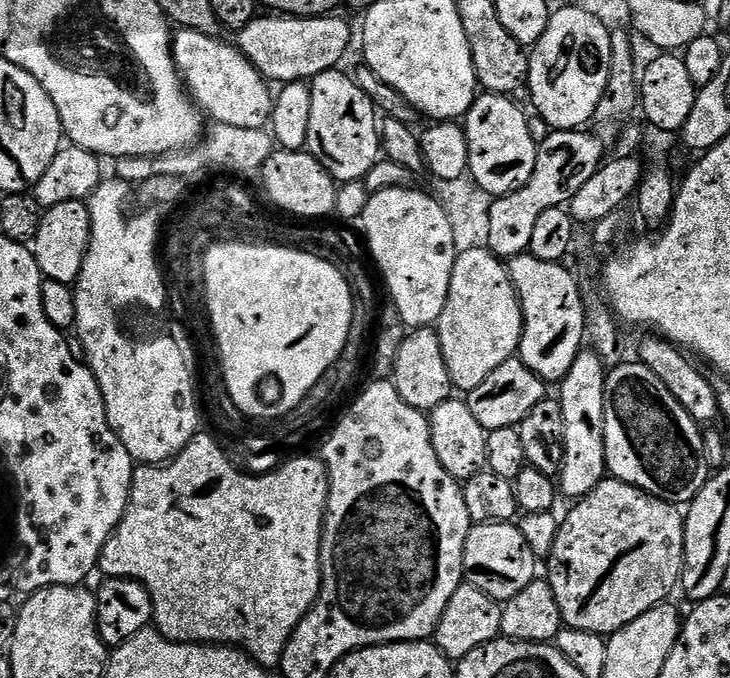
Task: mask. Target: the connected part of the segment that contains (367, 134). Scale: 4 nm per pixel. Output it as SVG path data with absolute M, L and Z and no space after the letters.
M339 67L326 70L310 80L310 134L308 151L338 182L363 181L368 172L381 159L380 124L378 109L355 79Z

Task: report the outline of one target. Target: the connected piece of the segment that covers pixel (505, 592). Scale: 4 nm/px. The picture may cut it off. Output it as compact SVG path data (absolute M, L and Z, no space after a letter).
M515 523L472 525L464 551L464 579L467 583L478 586L482 594L490 594L490 598L501 602L514 598L514 594L522 594L522 590L526 590L526 586L530 586L530 582L537 579L536 564L538 564L538 557L532 553L530 546L526 546L526 538L522 538L519 527Z

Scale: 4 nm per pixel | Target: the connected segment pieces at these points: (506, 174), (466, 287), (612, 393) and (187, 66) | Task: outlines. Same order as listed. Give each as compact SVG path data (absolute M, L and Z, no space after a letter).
M477 95L472 109L462 120L468 139L468 172L493 198L522 190L534 174L538 140L532 137L527 114L514 101L512 96Z
M475 248L459 253L454 262L450 278L448 301L435 325L438 338L442 342L442 358L446 358L446 370L452 379L453 389L467 394L474 386L482 386L502 362L513 359L520 347L520 335L524 329L524 312L520 308L520 299L516 297L516 287L512 285L512 275L508 273L505 261L488 251L487 248Z
M625 362L605 375L604 401L607 475L659 500L677 506L691 504L710 475L701 425L639 362Z
M180 28L172 37L172 57L176 63L176 70L181 80L184 81L188 95L192 97L196 107L209 121L243 129L264 128L272 118L273 89L269 81L243 55L237 45L232 42L227 44L225 40L224 38L207 37L198 30Z

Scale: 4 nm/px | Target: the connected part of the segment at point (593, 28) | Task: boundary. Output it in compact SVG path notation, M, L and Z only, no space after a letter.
M579 6L560 8L548 17L546 34L531 45L528 58L528 78L526 92L532 95L532 104L536 112L552 130L580 130L587 120L596 115L596 107L606 90L606 82L610 82L610 29L593 15Z

